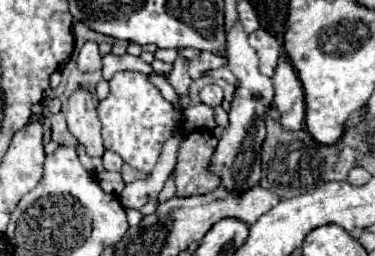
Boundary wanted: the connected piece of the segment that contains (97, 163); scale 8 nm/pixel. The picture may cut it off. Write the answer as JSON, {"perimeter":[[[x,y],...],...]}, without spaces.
{"perimeter":[[[78,144],[77,154],[81,164],[86,168],[90,173],[96,175],[104,171],[103,163],[101,158],[94,159],[92,157],[86,156],[85,148]]]}

